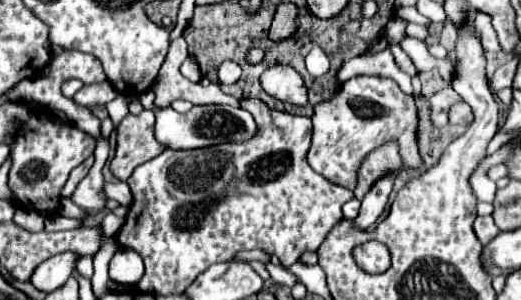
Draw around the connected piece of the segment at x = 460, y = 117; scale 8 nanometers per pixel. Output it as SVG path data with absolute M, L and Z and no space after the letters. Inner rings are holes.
M456 102L448 110L450 124L470 124L472 122L472 108L466 102Z

